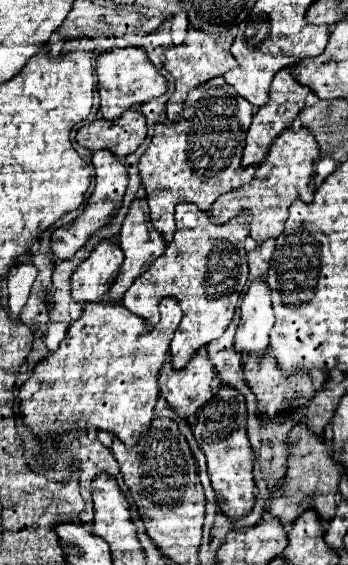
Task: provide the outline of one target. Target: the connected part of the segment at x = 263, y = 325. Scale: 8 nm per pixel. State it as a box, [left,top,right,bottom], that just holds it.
[235,280,275,356]

